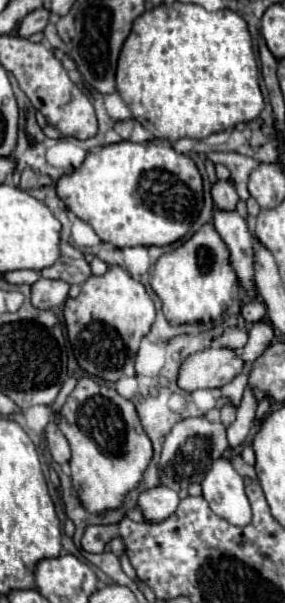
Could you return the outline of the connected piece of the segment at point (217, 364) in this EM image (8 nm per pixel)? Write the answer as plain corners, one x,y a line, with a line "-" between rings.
210,347
184,359
178,371
178,387
192,393
196,389
224,387
242,371
236,351

